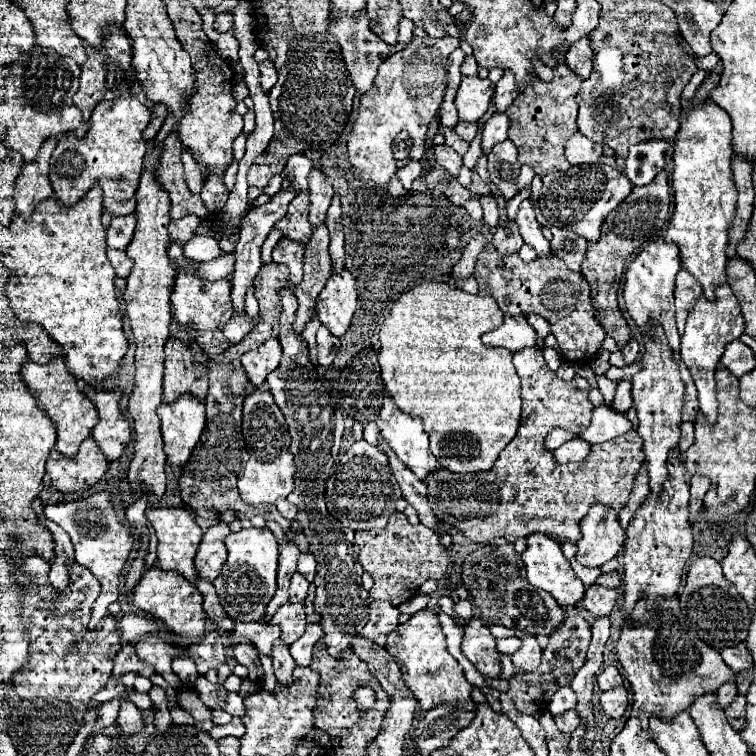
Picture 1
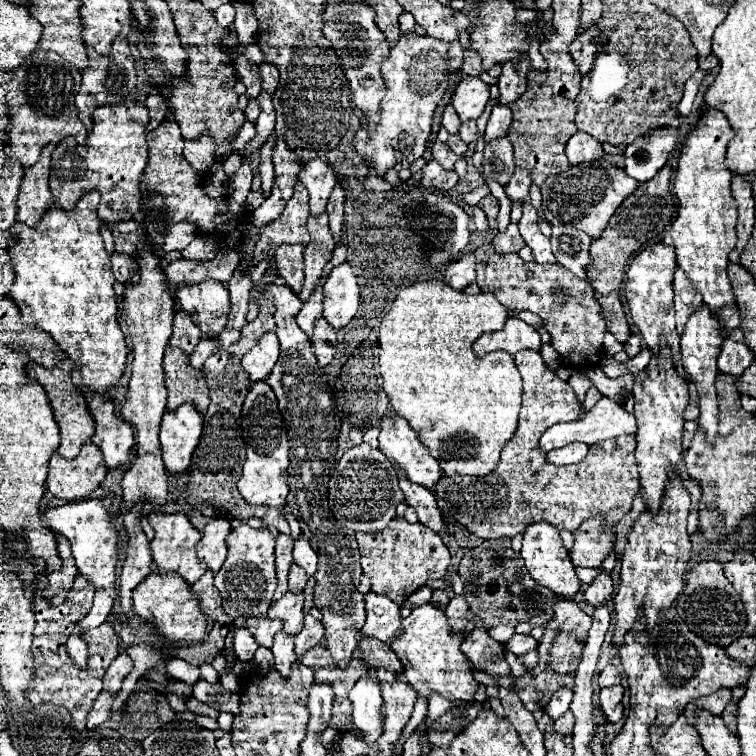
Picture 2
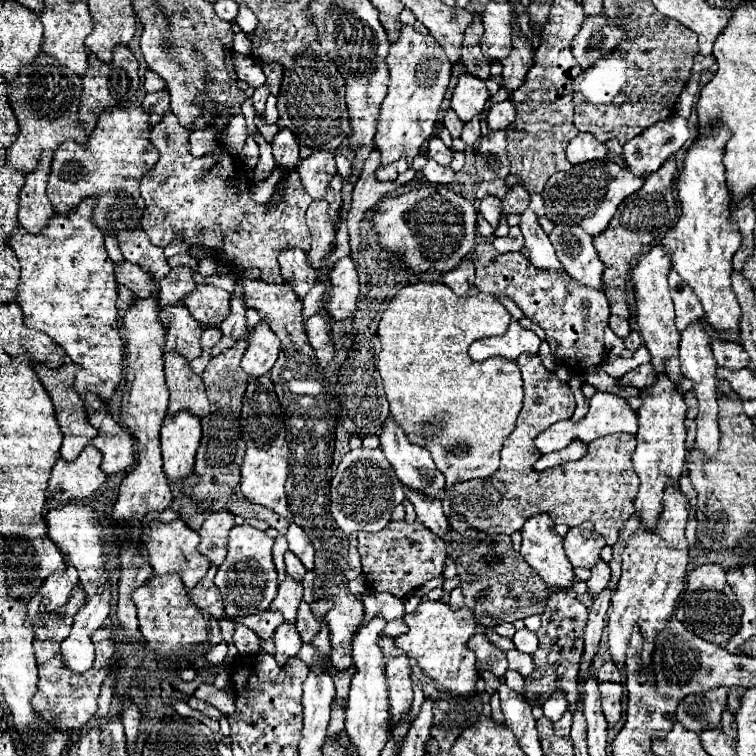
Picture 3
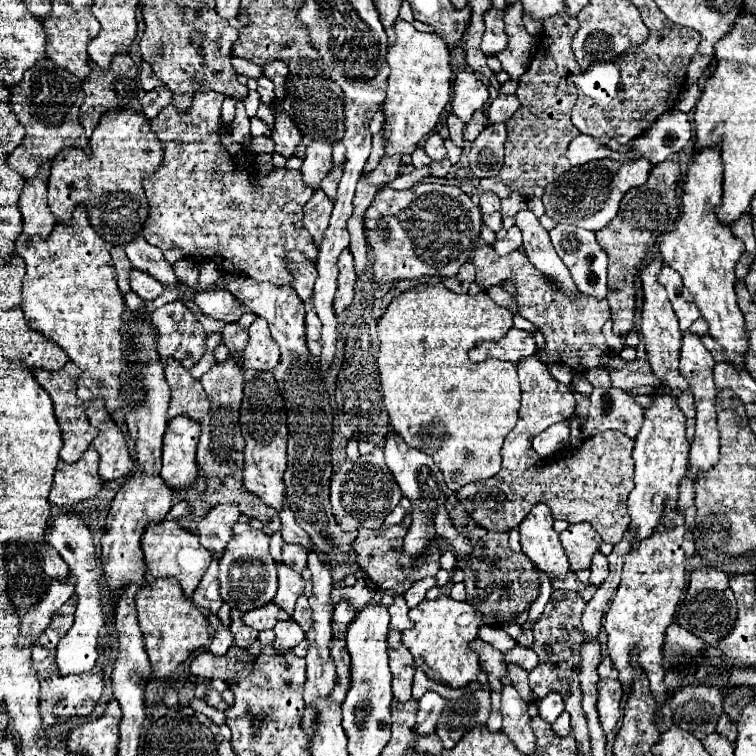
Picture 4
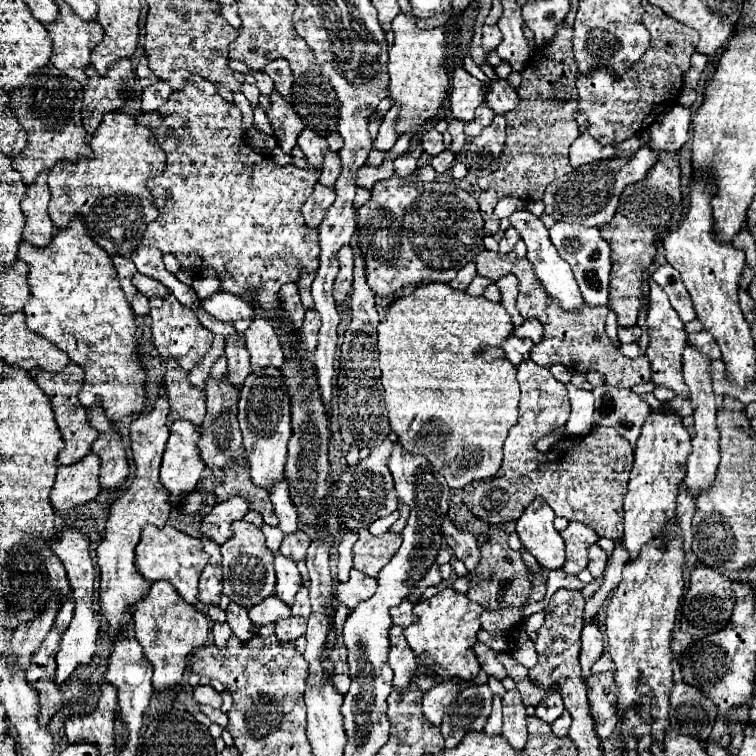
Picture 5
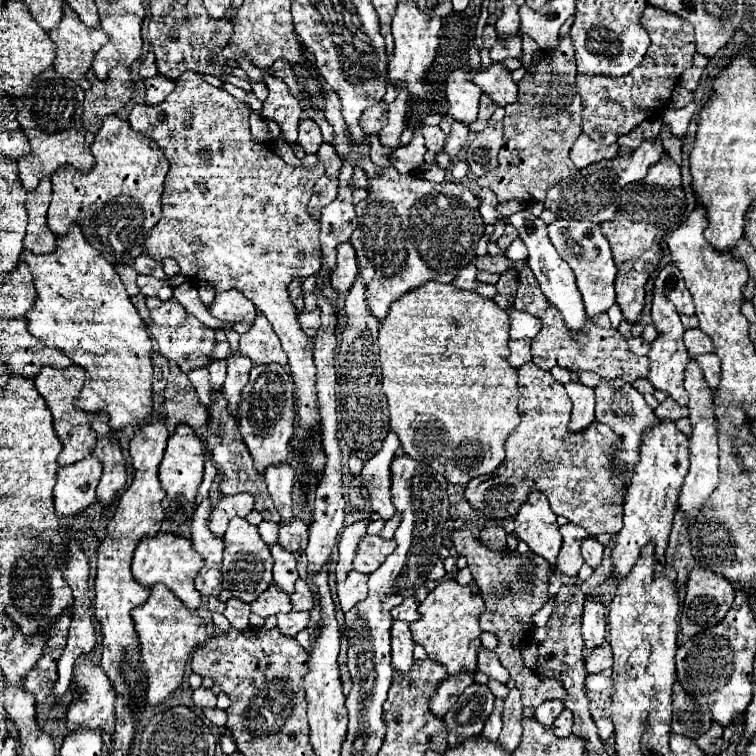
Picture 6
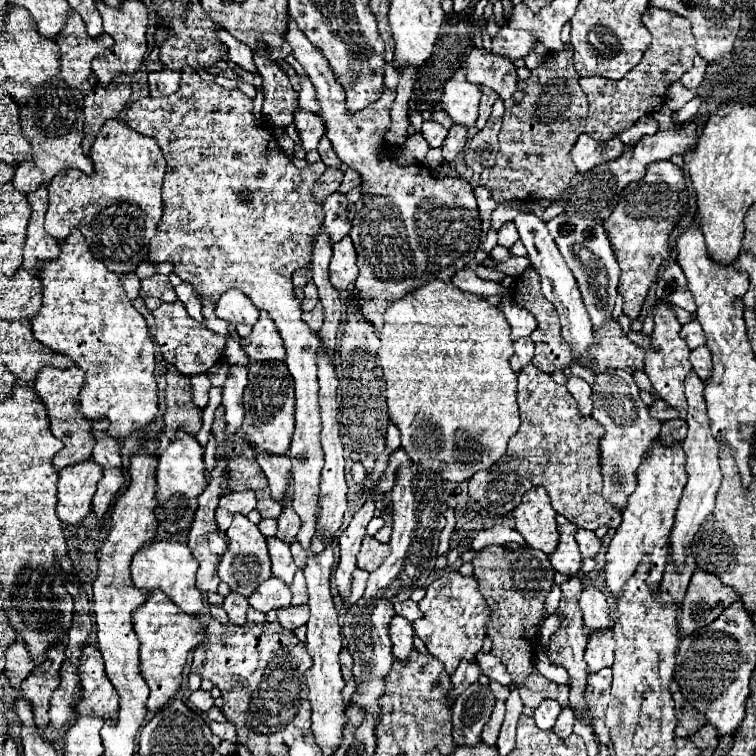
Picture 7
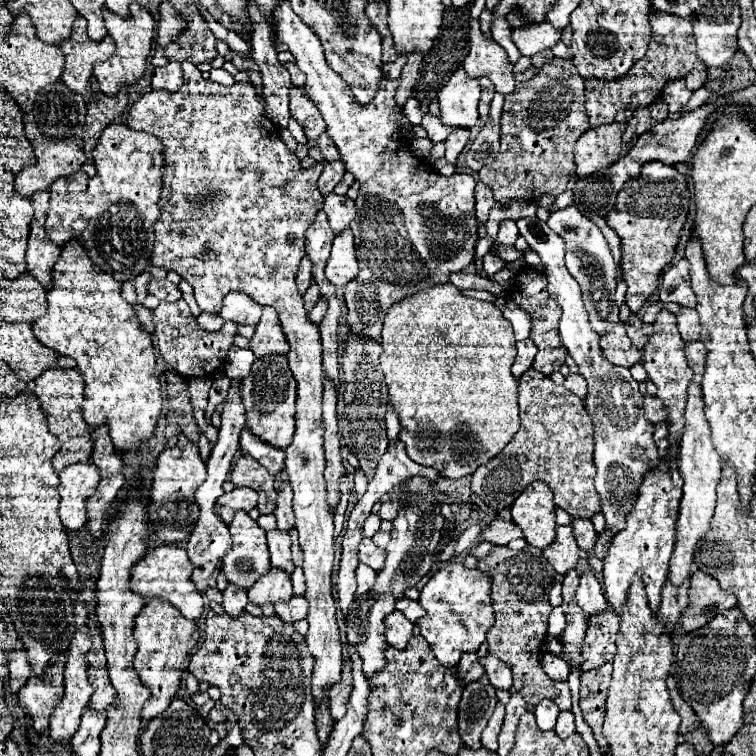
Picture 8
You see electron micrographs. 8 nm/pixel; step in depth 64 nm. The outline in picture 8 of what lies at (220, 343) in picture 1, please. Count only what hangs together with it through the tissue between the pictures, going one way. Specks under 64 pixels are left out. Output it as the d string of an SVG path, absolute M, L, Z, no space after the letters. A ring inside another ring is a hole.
M228 292L222 300L222 308L218 314L226 322L256 326L262 316L262 306L256 304L252 298L248 298L242 292Z

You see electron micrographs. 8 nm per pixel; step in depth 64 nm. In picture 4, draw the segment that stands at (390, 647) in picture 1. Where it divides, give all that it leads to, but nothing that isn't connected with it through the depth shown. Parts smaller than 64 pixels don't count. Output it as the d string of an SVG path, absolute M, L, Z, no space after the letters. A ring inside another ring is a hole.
M442 594L438 600L422 600L414 610L408 612L408 618L414 626L402 632L400 642L410 650L416 666L420 666L428 674L428 678L450 688L466 688L468 684L476 682L480 664L476 652L470 650L470 642L478 636L482 620L480 612L476 612L472 604L456 602Z

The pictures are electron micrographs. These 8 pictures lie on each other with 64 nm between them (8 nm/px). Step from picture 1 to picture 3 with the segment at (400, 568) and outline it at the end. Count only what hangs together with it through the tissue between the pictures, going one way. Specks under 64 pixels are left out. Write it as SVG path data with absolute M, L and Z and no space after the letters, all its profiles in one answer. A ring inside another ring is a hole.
M418 520L414 524L408 522L388 522L388 526L376 534L370 532L358 532L358 552L362 558L362 572L366 574L368 586L376 592L390 592L396 598L406 598L408 594L412 594L416 588L420 588L424 582L442 576L444 572L444 562L446 562L446 544L440 536L436 536L434 532L430 532L428 528L424 528L424 524L420 524Z

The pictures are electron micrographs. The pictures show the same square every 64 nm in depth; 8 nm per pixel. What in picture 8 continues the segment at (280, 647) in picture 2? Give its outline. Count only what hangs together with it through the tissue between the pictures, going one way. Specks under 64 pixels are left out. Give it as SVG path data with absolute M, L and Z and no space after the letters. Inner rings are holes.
M294 596L292 600L284 602L284 604L274 604L276 616L282 618L284 622L296 622L306 618L308 614L308 600L302 596Z

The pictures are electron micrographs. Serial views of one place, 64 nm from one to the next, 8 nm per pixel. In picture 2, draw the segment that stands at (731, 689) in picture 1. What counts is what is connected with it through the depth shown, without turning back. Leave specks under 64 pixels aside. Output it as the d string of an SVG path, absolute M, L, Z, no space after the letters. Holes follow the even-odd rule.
M722 688L722 690L714 692L712 696L704 696L704 698L700 698L700 700L694 700L692 704L688 704L688 708L684 710L684 714L688 716L688 722L694 724L694 712L696 712L698 706L704 706L704 708L708 708L712 714L718 716L718 714L724 712L724 708L728 706L730 700L732 700L732 690Z

